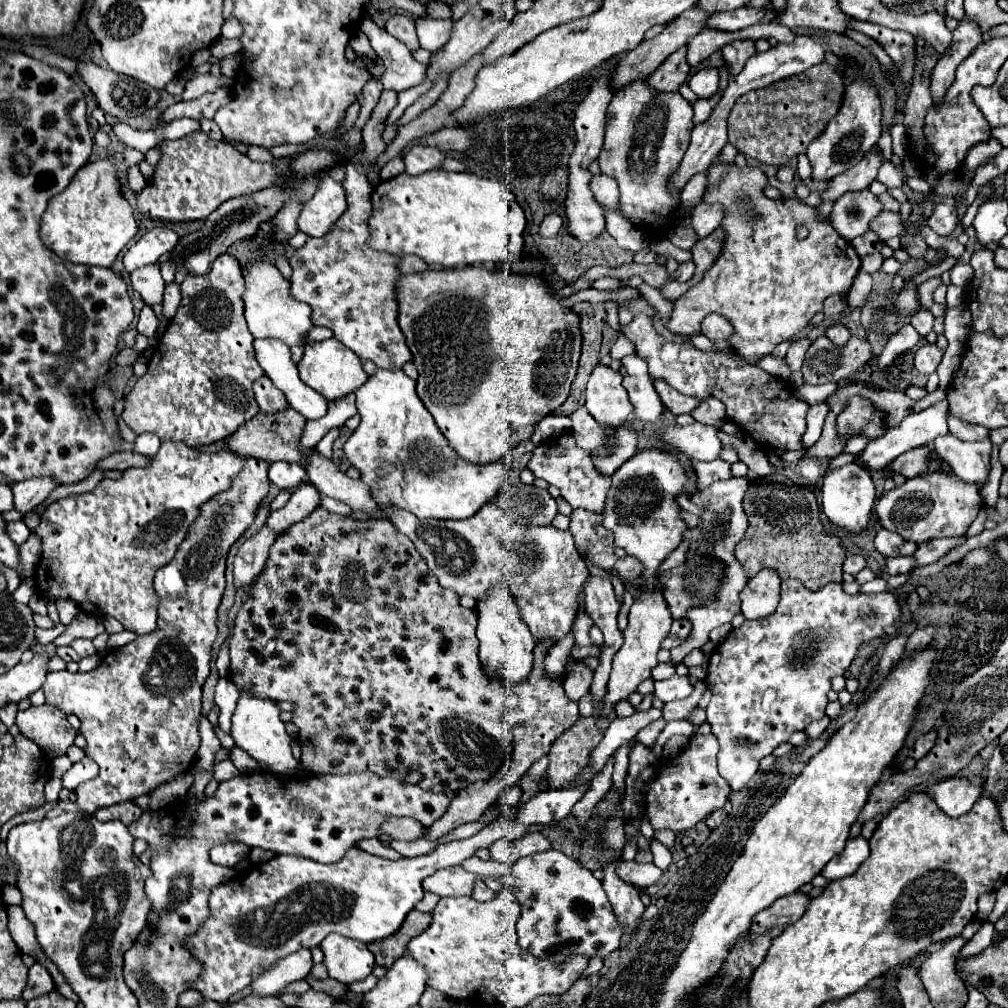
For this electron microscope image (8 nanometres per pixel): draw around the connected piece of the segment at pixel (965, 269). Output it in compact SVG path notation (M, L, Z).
M956 263L952 269L950 269L950 281L954 285L960 285L960 287L966 287L972 279L972 267L970 263Z

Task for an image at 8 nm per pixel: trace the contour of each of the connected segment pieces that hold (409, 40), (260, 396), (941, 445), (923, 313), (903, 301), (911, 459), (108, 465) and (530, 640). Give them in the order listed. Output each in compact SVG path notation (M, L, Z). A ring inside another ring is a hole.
M394 15L386 21L386 31L396 37L398 41L402 41L410 51L418 49L418 37L416 37L416 27L414 27L414 19L406 17L406 15Z
M260 377L254 383L254 393L256 393L256 401L258 401L262 413L272 415L272 413L280 413L288 407L284 393L280 393L280 389L276 389L272 385L272 381L268 381L268 377Z
M946 433L946 435L934 439L934 449L936 449L936 453L940 453L940 457L944 457L952 465L952 471L962 481L966 481L966 483L986 483L986 477L988 477L988 471L990 471L990 449L992 449L990 439L968 443L968 441L960 441L954 435Z
M920 309L920 311L916 311L916 313L910 317L910 325L912 325L922 337L928 335L928 331L932 329L932 323L934 323L934 315L928 313L926 309Z
M906 279L904 281L904 291L900 293L900 297L898 297L898 307L900 307L900 311L904 311L906 315L914 309L914 305L916 305L916 291L914 291L916 287L910 283L910 279Z
M930 447L912 449L912 451L896 457L896 459L886 467L886 471L888 471L890 475L900 473L900 475L904 475L906 479L926 475L928 469L924 469L924 457L928 457L928 453L934 453L934 449L930 449Z
M120 451L114 453L112 457L106 457L104 461L100 461L100 469L120 469L126 471L130 467L148 467L152 463L152 457L140 455L140 453L132 453L132 451Z
M504 583L492 585L486 597L478 601L476 611L478 611L476 637L480 641L480 661L484 665L484 671L490 677L504 677L512 683L526 681L532 669L532 649L536 645L536 639L532 637L528 625L524 623L516 605L516 597L508 589L508 585Z

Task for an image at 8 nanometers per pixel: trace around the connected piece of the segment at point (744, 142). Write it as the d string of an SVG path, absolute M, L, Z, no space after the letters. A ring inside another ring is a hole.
M824 61L796 77L786 77L784 81L742 95L728 117L728 139L740 153L762 165L786 165L792 157L806 153L808 145L838 113L842 93L844 77Z

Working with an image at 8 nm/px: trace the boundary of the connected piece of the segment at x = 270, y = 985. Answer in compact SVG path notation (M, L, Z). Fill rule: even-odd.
M300 949L284 959L280 959L272 969L262 973L260 979L252 981L252 991L256 995L278 995L288 983L304 979L312 969L310 949Z

